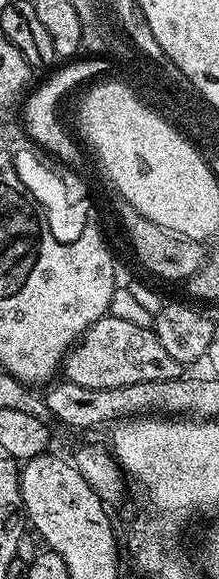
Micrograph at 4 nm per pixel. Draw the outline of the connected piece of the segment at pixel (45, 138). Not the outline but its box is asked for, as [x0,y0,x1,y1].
[20,57,113,169]

